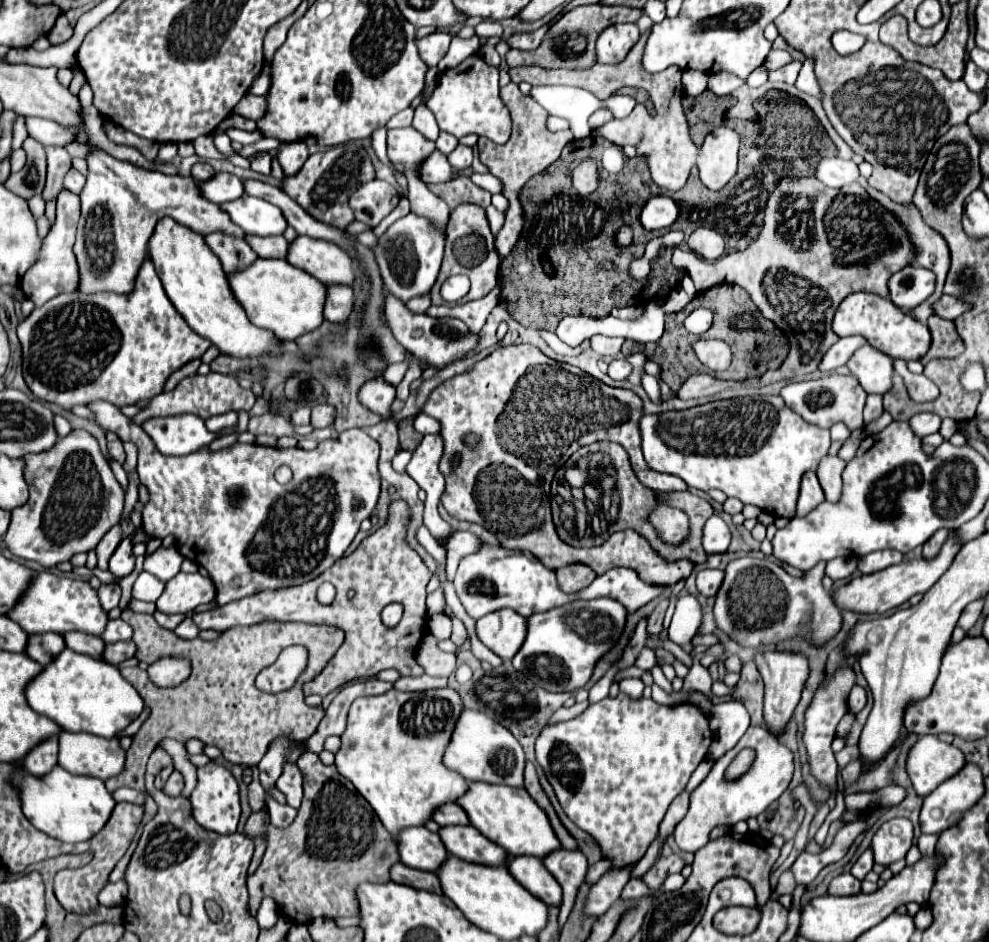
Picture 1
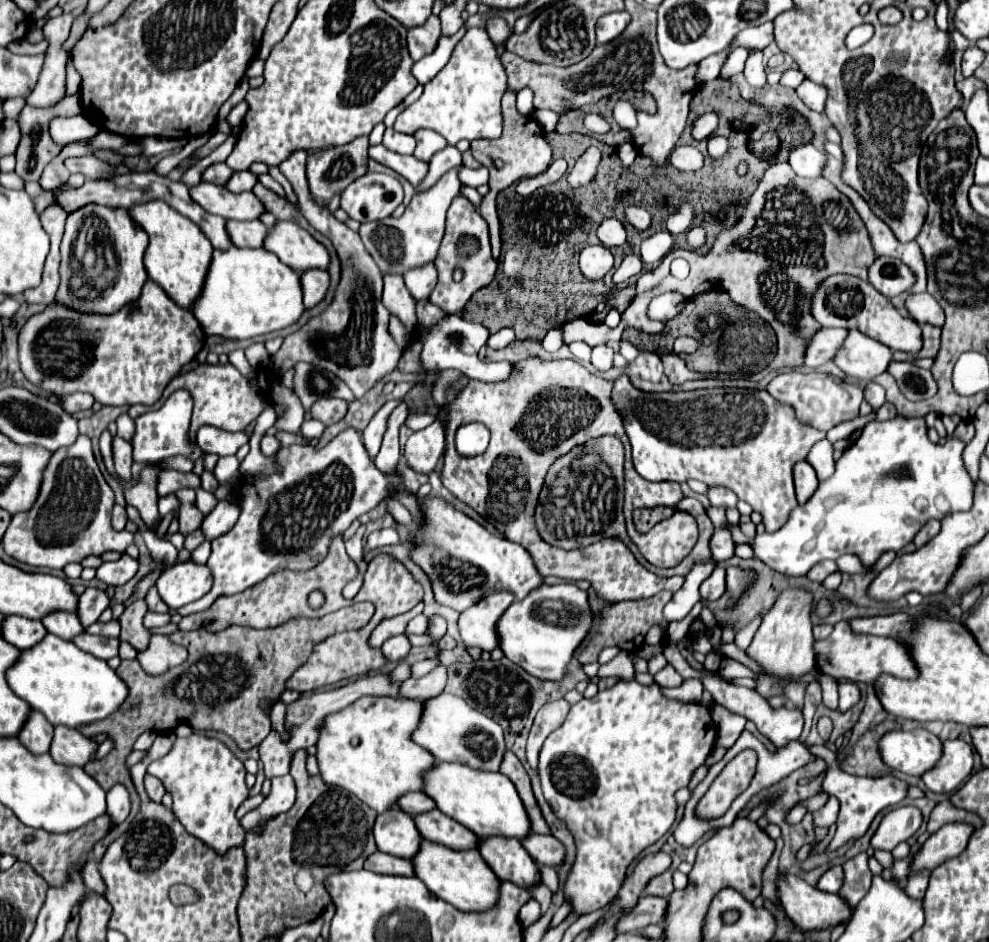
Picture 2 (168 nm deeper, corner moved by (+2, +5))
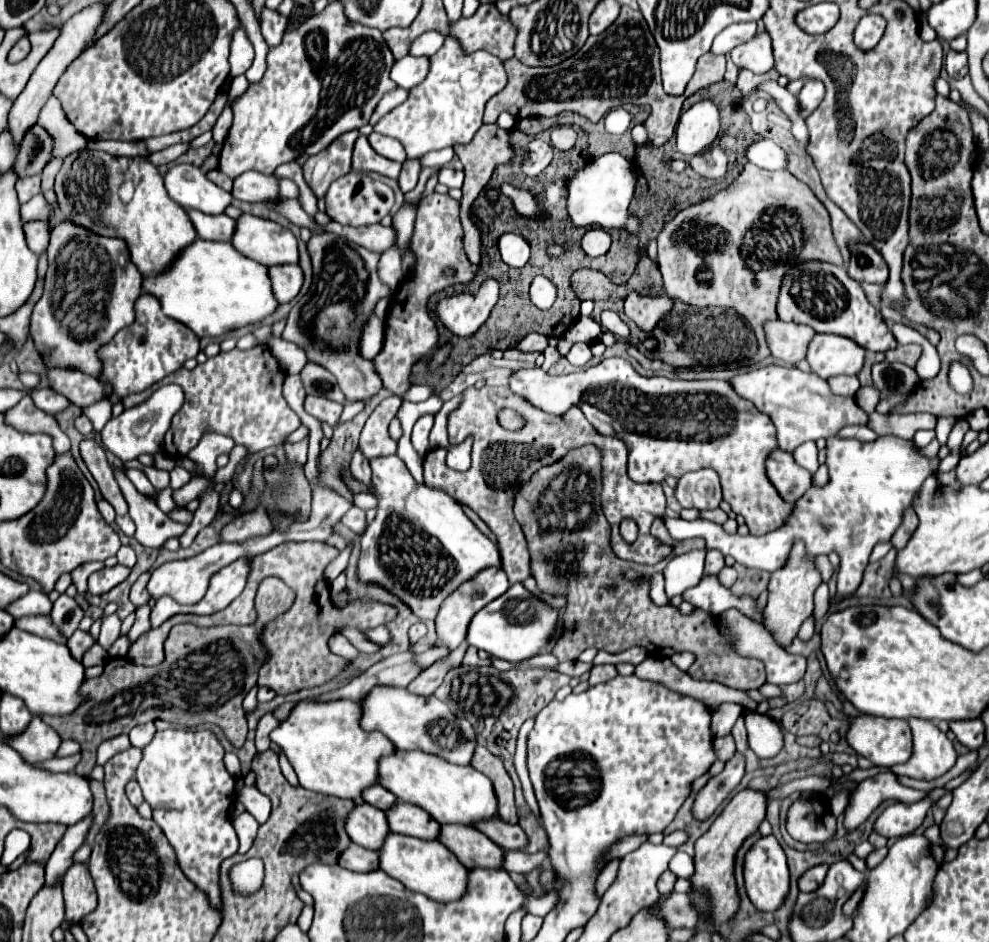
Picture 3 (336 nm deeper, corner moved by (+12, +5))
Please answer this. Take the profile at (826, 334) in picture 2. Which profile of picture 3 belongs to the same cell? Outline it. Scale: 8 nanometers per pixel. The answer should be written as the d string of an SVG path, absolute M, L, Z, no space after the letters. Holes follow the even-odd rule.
M767 322L767 342L771 348L771 354L785 364L797 364L805 360L807 346L813 340L815 330L805 324L797 322Z

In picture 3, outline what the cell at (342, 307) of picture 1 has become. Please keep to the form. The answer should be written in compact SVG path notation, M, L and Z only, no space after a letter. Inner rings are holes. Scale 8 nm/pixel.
M297 264L271 266L271 282L273 282L275 298L279 298L281 304L291 302L303 286L303 270Z

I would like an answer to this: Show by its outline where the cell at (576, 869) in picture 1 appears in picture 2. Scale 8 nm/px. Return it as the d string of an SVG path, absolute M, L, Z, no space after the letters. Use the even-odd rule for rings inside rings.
M529 834L529 838L525 838L525 842L521 844L529 852L529 856L541 866L557 866L563 862L563 846L561 842L557 842L557 838L549 834Z

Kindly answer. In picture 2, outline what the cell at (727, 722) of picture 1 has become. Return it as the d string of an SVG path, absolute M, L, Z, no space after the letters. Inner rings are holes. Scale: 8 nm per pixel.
M713 704L711 716L713 716L715 728L717 728L717 744L723 748L731 748L735 744L735 740L739 738L739 734L743 732L747 720L743 716L731 714L729 710L725 710L719 704Z

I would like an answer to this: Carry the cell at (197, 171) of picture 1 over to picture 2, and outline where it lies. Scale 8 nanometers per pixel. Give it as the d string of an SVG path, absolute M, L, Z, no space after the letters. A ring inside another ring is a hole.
M213 164L213 166L209 166L205 170L203 180L213 182L213 184L223 184L223 182L227 182L231 178L231 174L233 174L233 170L229 170L227 164Z

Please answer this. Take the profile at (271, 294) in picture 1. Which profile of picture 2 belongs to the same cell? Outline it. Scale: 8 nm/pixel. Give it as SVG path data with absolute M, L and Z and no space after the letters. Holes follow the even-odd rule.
M263 248L213 250L213 258L191 312L207 336L243 340L287 328L303 314L303 294L299 272L285 266L275 254Z

